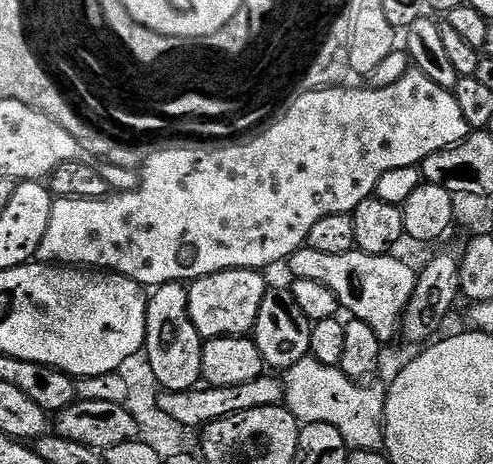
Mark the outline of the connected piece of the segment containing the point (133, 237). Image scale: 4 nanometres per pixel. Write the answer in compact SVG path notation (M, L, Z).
M410 69L403 77L399 77L399 81L395 81L395 85L386 87L341 86L321 87L318 91L301 91L298 99L286 109L285 116L278 123L270 122L264 130L254 134L248 141L217 145L214 146L217 147L214 151L209 148L212 146L197 145L201 147L165 147L162 151L149 153L140 167L137 188L134 191L110 193L104 199L57 199L51 209L51 225L47 225L43 241L39 241L36 258L50 265L72 265L77 269L100 269L105 273L125 275L146 289L156 289L165 283L202 279L216 271L266 269L265 267L271 266L272 263L284 264L298 249L308 244L311 228L321 218L331 217L331 213L350 214L363 200L370 198L376 192L379 177L383 177L387 169L416 167L424 159L431 157L431 153L439 153L443 149L453 147L471 134L471 128L463 118L463 112L459 110L459 101L455 101L453 92L435 85L431 77L419 70Z

